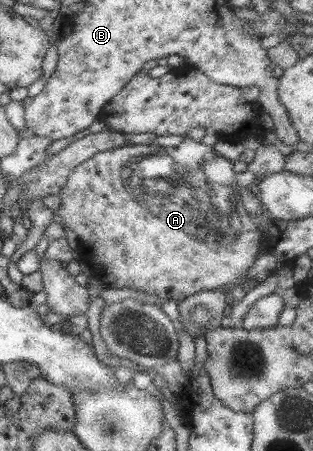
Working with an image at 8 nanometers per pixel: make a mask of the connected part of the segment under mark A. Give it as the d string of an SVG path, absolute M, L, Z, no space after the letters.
M190 138L183 139L174 147L164 147L150 142L148 145L130 144L120 148L108 149L93 154L88 160L81 162L72 169L64 186L60 187L57 196L60 199L58 209L53 211L52 222L68 228L77 237L78 250L86 262L90 264L91 274L102 282L103 286L111 288L130 288L145 293L154 294L160 298L182 300L200 290L218 290L223 284L236 286L248 282L252 278L247 275L248 268L252 267L259 252L258 226L250 220L240 200L234 180L235 172L232 171L232 162L222 158L210 145L195 142Z

